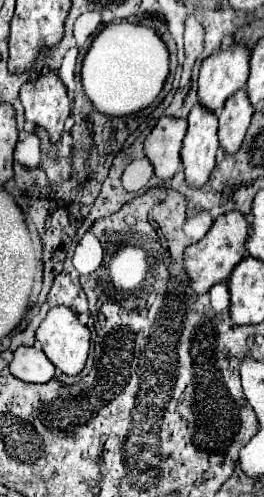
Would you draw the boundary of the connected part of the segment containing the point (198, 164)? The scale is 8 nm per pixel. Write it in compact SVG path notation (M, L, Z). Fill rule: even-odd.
M196 103L188 113L188 133L182 145L182 161L186 181L196 189L206 185L214 169L214 157L218 151L218 117Z

